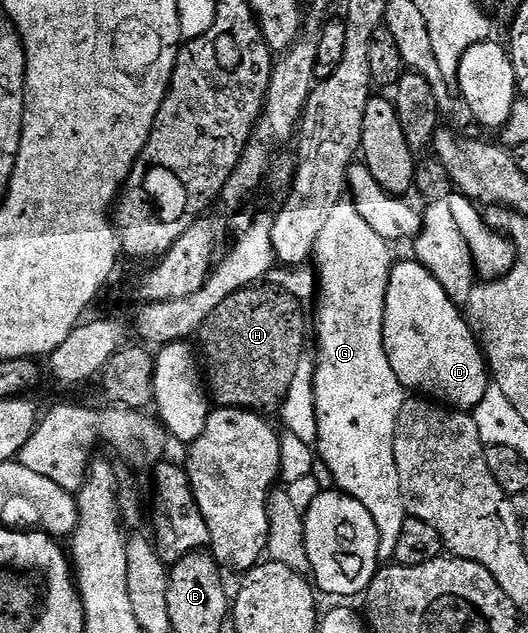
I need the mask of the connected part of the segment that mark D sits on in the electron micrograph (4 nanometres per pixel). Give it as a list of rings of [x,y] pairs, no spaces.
[[[397,261],[393,265],[390,284],[386,288],[384,347],[390,368],[394,368],[394,376],[398,376],[405,391],[467,412],[475,410],[488,391],[487,362],[472,335],[467,317],[421,262]]]

